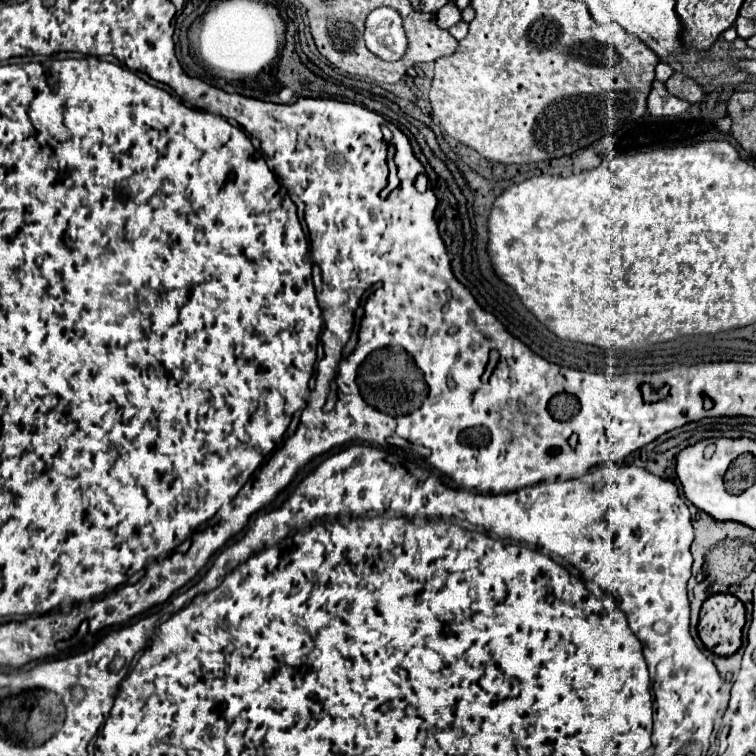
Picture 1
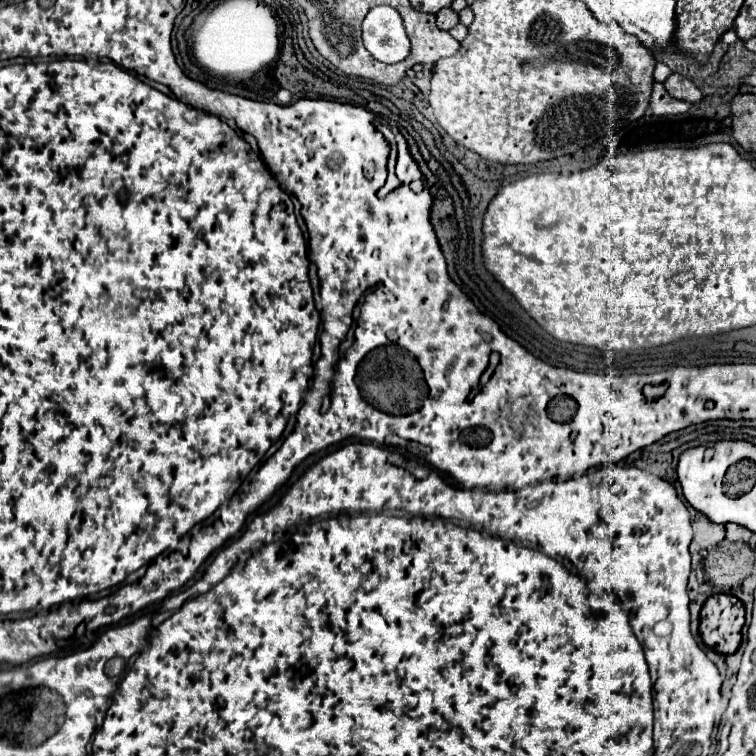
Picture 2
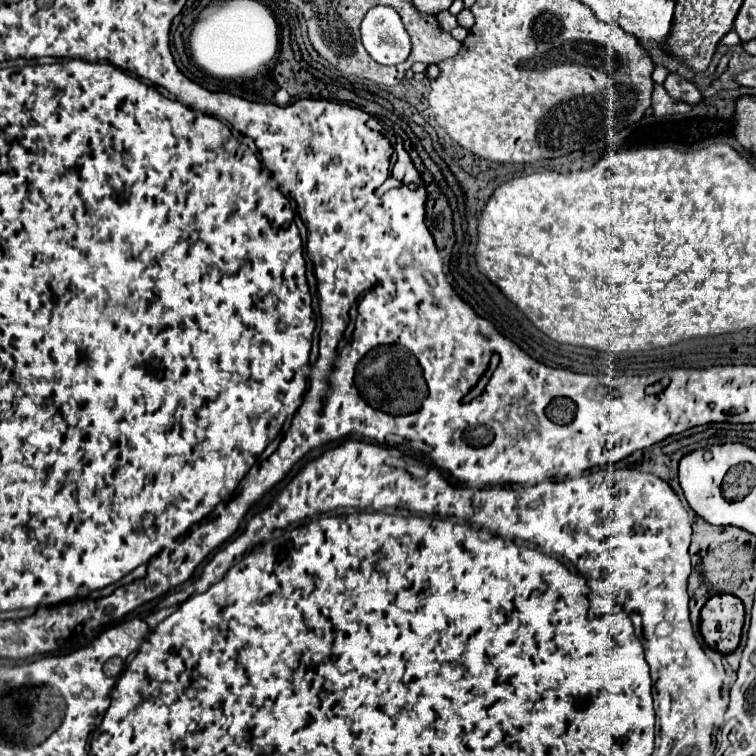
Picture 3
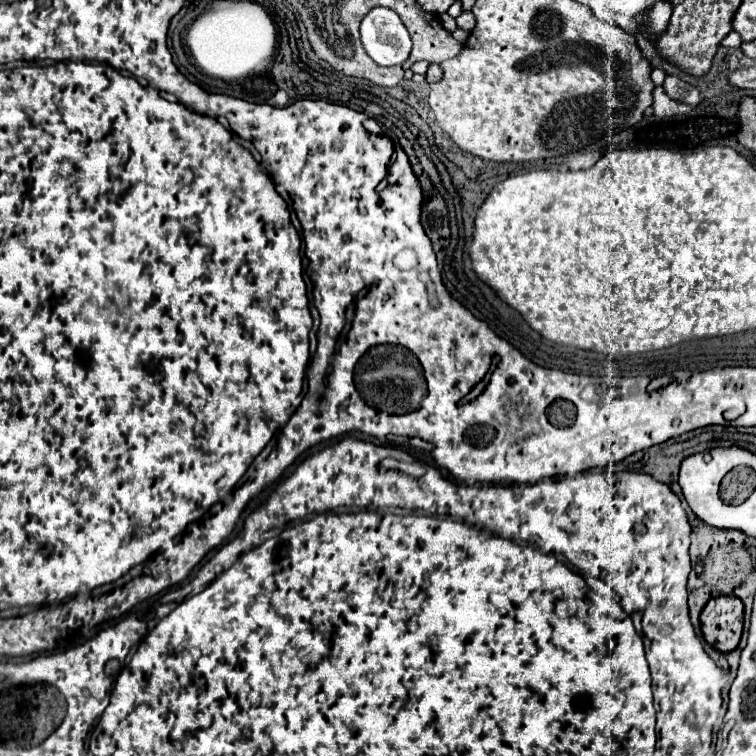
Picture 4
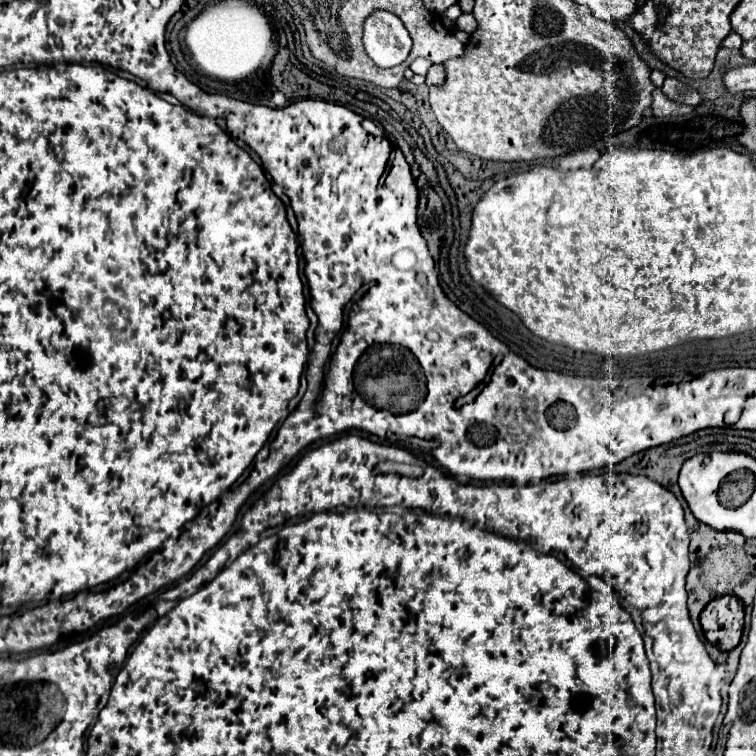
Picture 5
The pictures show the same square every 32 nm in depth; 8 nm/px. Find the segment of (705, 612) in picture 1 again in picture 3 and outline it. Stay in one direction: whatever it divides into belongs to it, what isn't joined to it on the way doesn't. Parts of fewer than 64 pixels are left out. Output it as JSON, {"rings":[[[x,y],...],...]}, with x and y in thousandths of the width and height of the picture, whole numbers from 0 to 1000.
{"rings":[[[966,786],[942,788],[926,810],[926,836],[931,849],[955,865],[971,862],[979,852],[984,817],[985,806],[978,791]]]}

